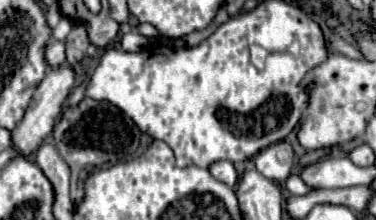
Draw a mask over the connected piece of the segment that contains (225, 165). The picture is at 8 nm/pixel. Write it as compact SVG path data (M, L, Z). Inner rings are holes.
M216 161L208 167L208 171L212 173L214 179L218 179L218 181L230 185L230 187L234 187L236 181L238 181L238 171L236 171L232 161Z

